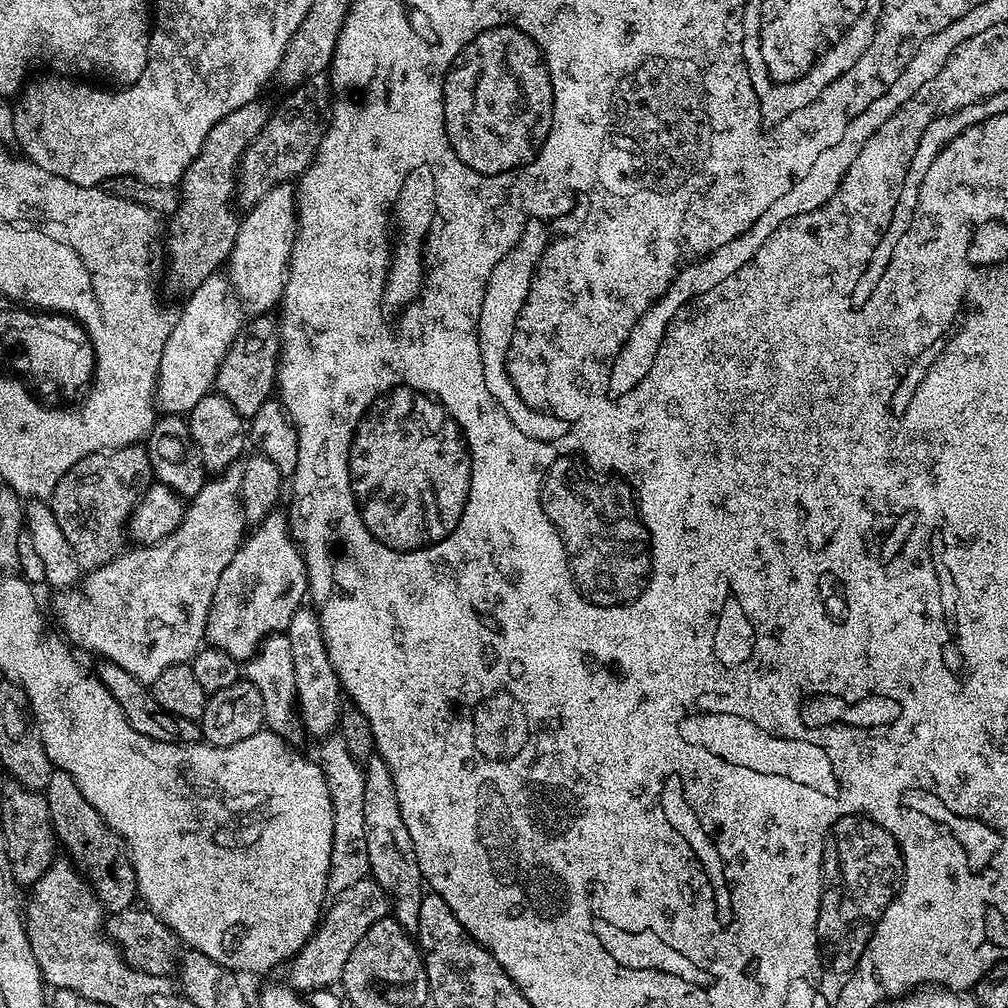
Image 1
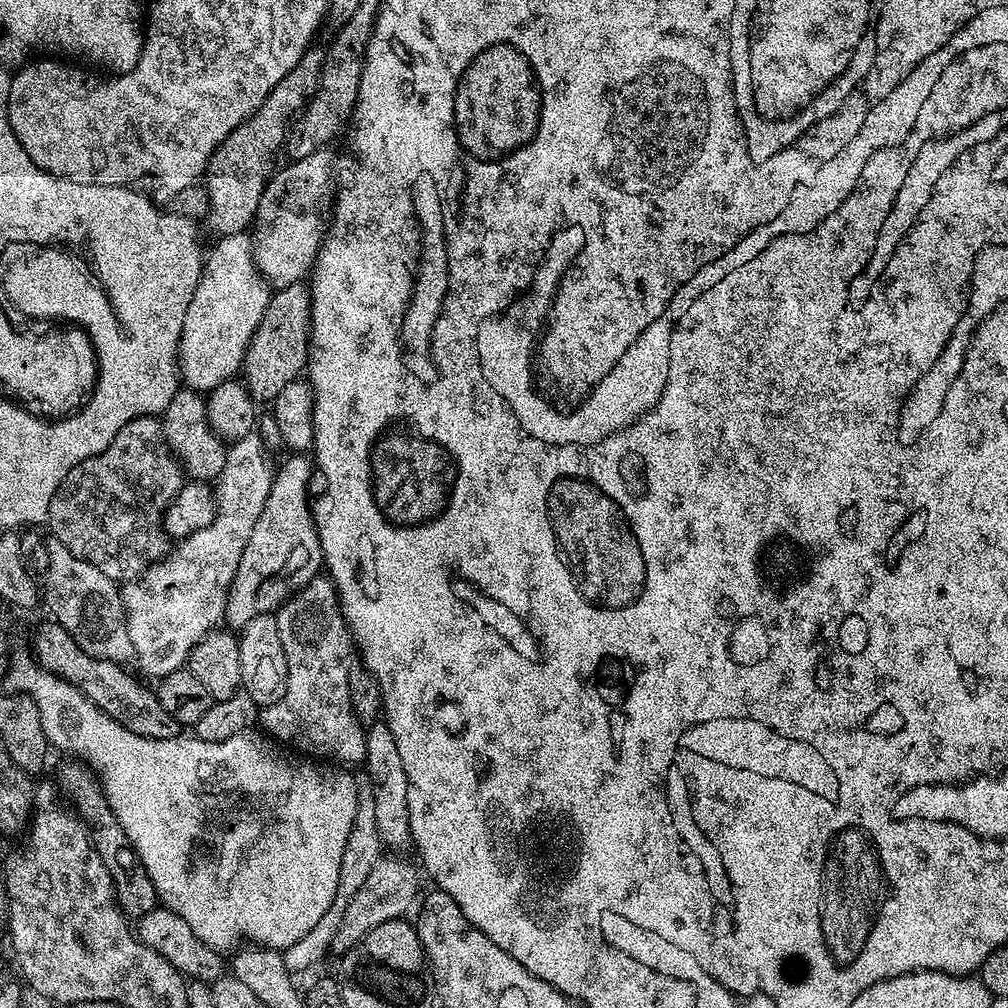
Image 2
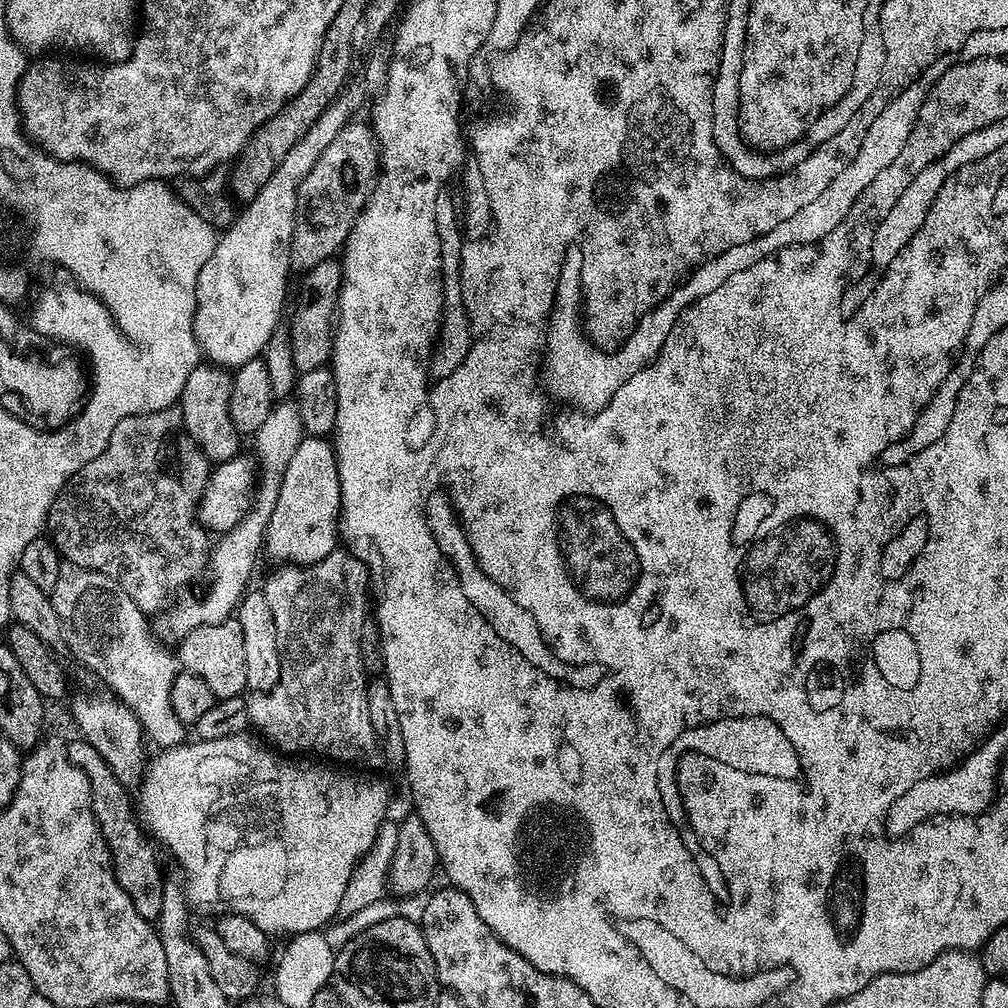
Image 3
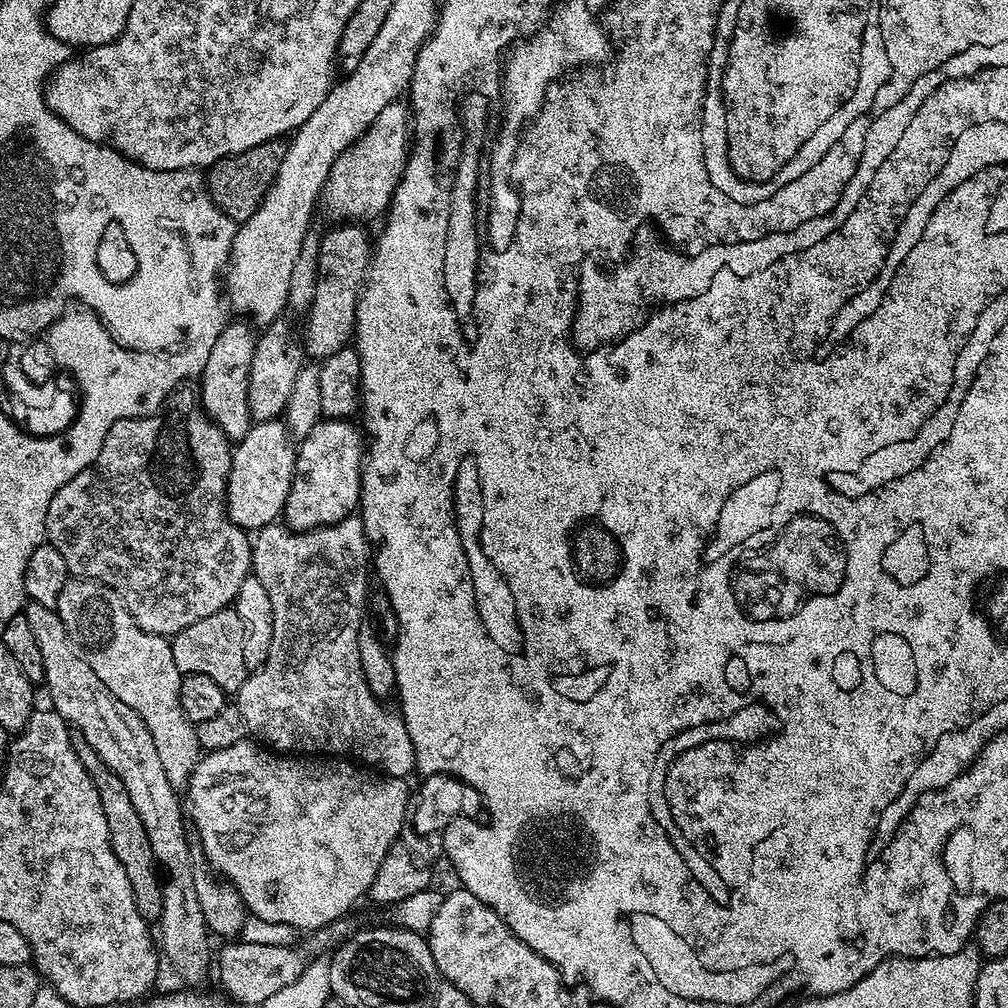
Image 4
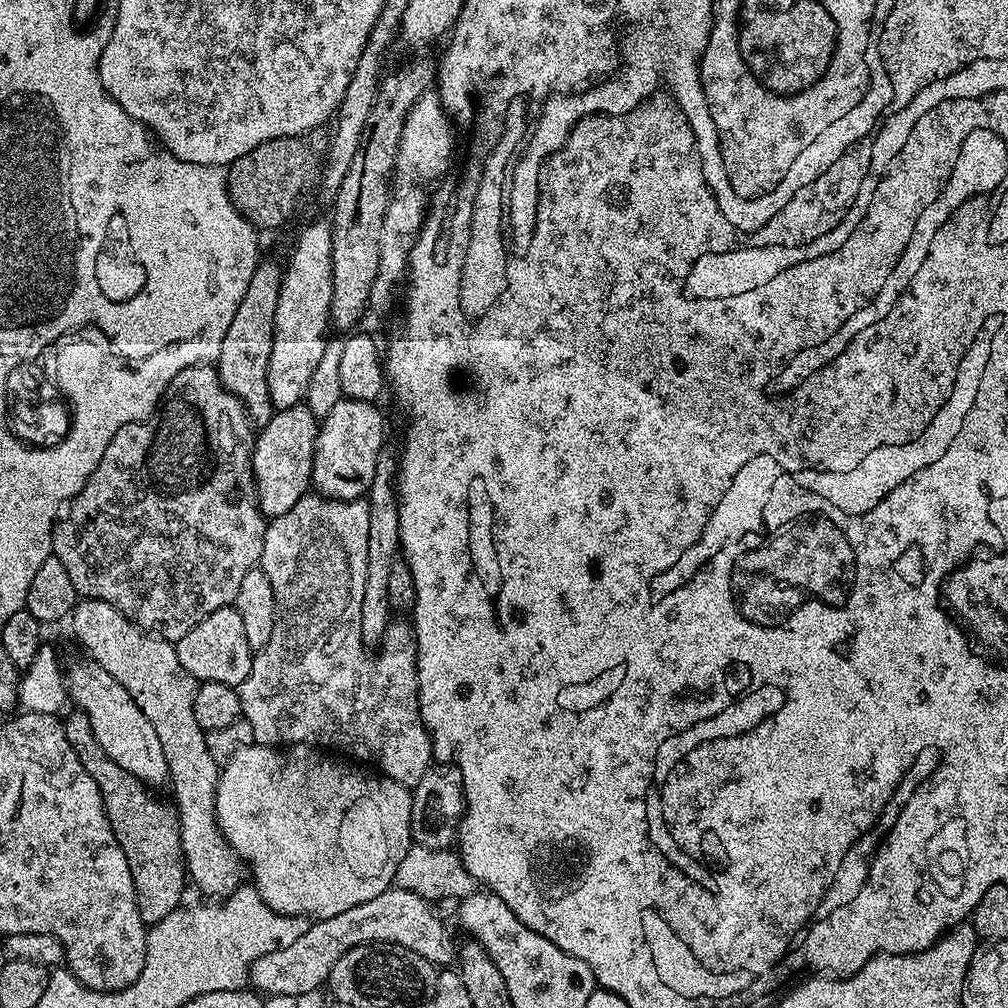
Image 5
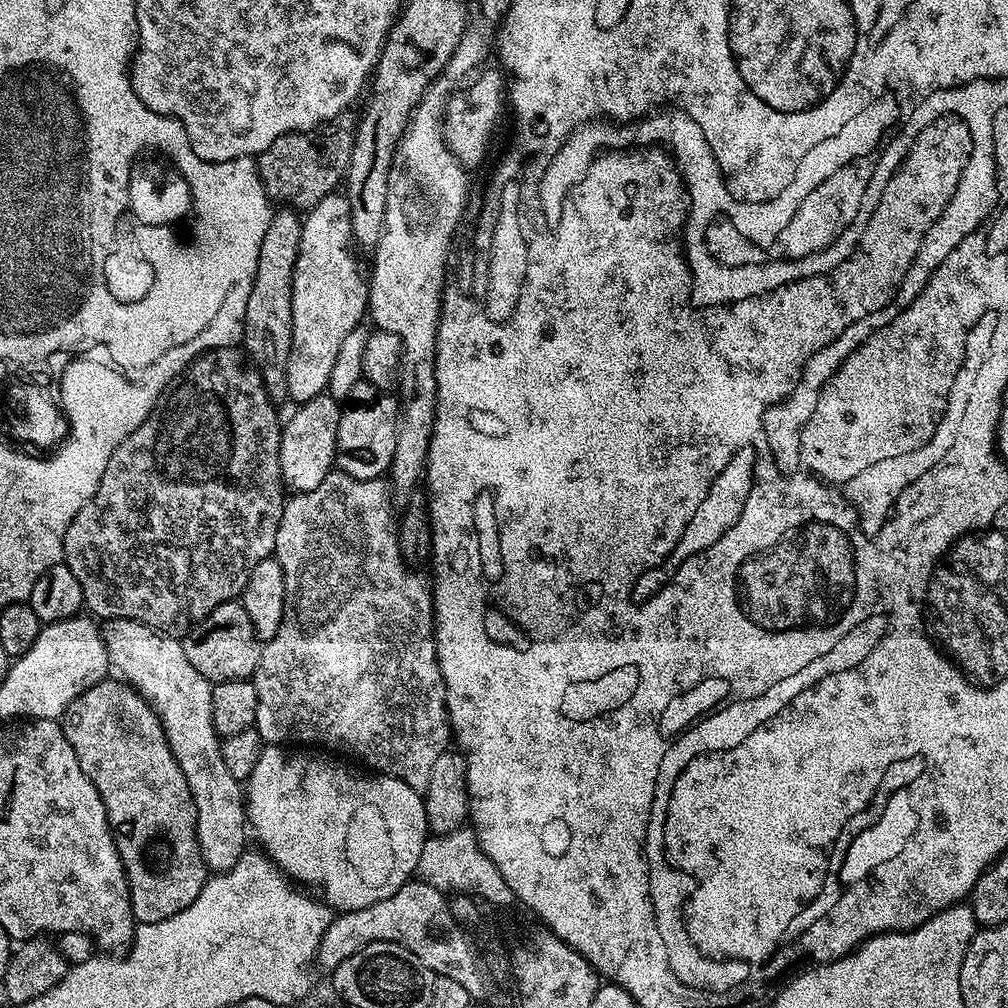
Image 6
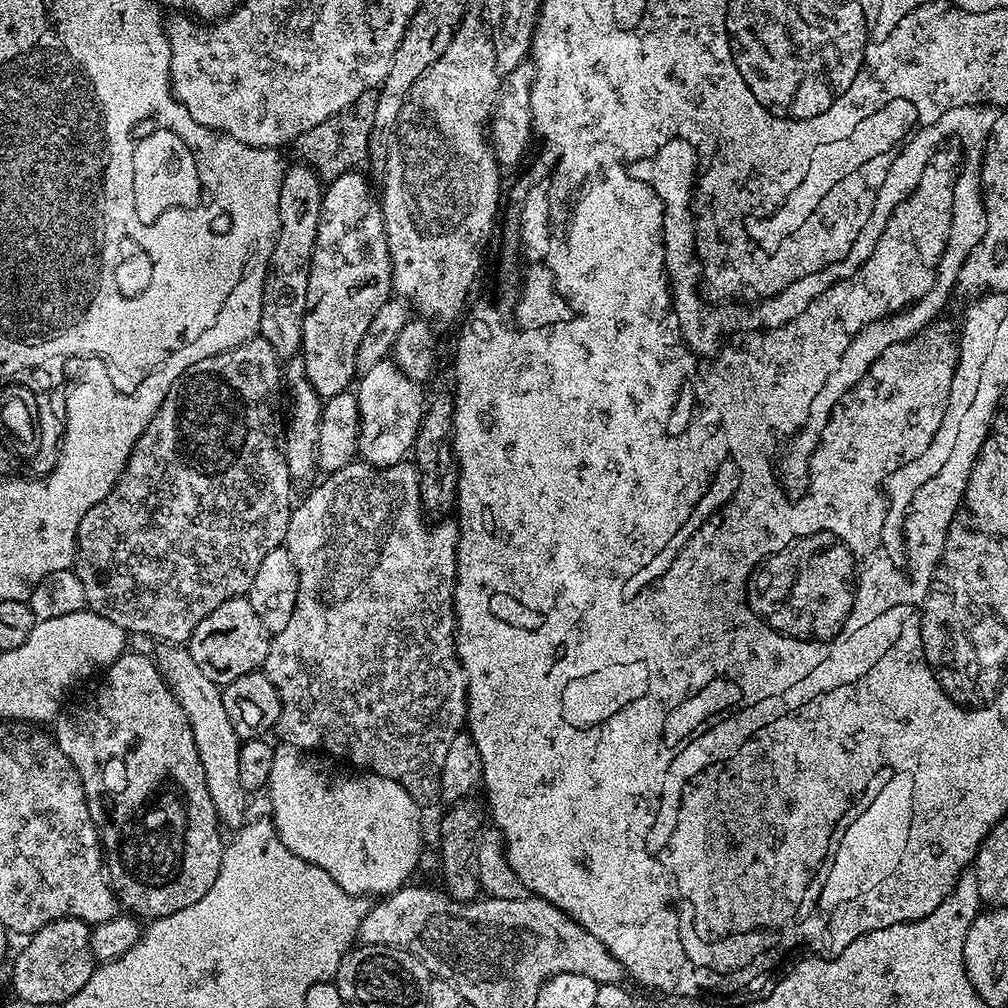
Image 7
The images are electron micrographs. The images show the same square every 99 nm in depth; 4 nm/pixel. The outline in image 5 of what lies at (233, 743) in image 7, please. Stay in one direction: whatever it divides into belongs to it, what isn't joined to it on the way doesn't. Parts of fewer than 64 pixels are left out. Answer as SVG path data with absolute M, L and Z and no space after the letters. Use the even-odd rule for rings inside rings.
M81 599L72 609L70 623L76 640L85 648L87 655L106 670L106 674L114 674L122 686L134 698L138 710L150 718L154 731L158 734L158 742L162 742L162 754L166 754L166 766L171 799L177 814L180 815L180 854L184 858L186 876L189 881L196 883L196 888L201 892L201 897L211 898L216 902L223 902L234 890L246 880L246 865L230 846L230 842L220 832L216 821L216 787L220 777L221 765L216 764L211 758L209 748L204 741L205 732L198 726L194 718L194 694L198 687L198 681L182 668L178 660L175 647L169 641L162 640L158 636L151 635L142 628L137 628L123 616L114 606L110 606L101 600Z

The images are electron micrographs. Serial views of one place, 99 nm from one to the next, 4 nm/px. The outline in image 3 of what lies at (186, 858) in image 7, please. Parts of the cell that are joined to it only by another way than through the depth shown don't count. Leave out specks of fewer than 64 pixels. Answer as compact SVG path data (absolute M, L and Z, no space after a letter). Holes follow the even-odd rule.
M83 738L75 739L67 741L68 757L70 762L74 762L74 766L78 766L78 770L82 770L82 774L86 774L86 782L90 782L90 806L94 810L98 830L108 847L118 886L122 886L122 890L130 894L130 902L134 902L134 910L138 910L142 918L153 922L159 921L162 914L165 873L160 872L160 864L156 861L157 849L142 829L134 813L133 801L132 804L128 801L129 789L116 777L114 770L110 770L102 754L98 754L98 750L90 746L90 742Z

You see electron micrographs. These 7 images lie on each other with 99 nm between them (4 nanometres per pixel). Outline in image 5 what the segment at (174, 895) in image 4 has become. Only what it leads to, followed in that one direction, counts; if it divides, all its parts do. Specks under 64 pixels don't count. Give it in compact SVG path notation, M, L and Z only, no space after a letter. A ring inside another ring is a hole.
M84 658L81 664L76 664L66 672L66 683L68 686L67 699L72 700L77 709L90 718L90 730L94 730L94 738L98 746L122 770L134 774L153 790L160 790L160 787L169 783L168 767L166 766L166 754L162 754L162 742L158 742L158 734L154 726L142 710L130 698L126 686L114 678L114 674L106 674L102 666L91 658Z

